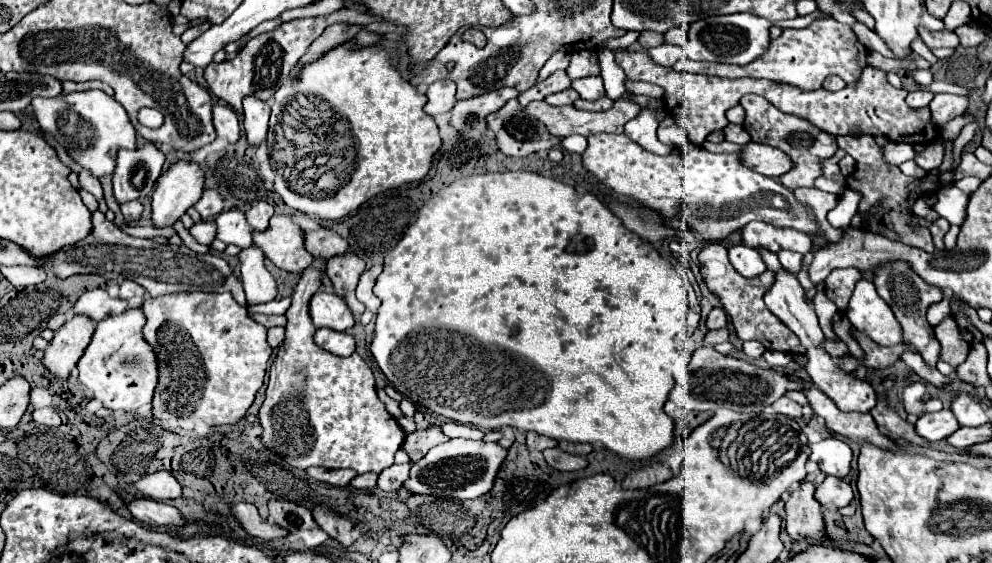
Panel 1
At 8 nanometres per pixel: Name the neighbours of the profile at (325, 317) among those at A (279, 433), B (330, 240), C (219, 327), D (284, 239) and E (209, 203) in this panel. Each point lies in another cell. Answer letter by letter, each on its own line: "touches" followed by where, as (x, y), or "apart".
A: touches (309, 311)
B: apart
C: apart
D: apart
E: apart

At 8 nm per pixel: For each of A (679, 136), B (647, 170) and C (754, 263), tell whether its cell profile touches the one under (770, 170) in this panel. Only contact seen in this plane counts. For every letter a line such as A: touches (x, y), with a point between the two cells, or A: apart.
A: apart
B: touches (754, 170)
C: apart

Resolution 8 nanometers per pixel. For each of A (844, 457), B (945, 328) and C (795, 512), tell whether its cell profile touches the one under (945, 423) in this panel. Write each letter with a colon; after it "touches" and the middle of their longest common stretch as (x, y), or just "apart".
A: apart
B: apart
C: apart

